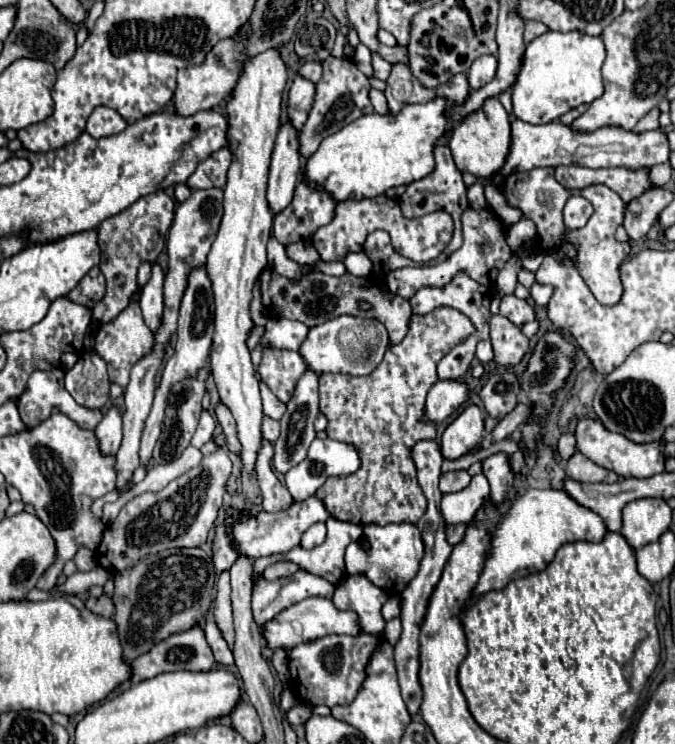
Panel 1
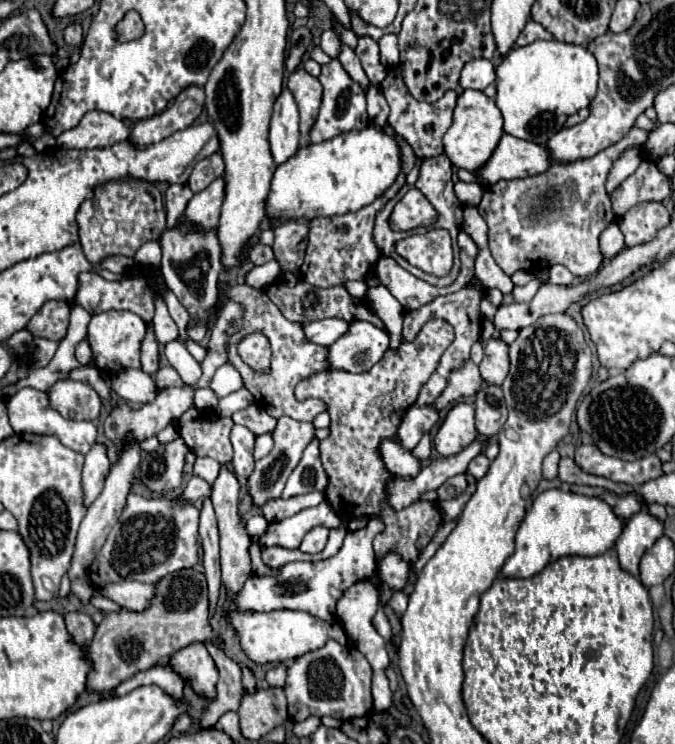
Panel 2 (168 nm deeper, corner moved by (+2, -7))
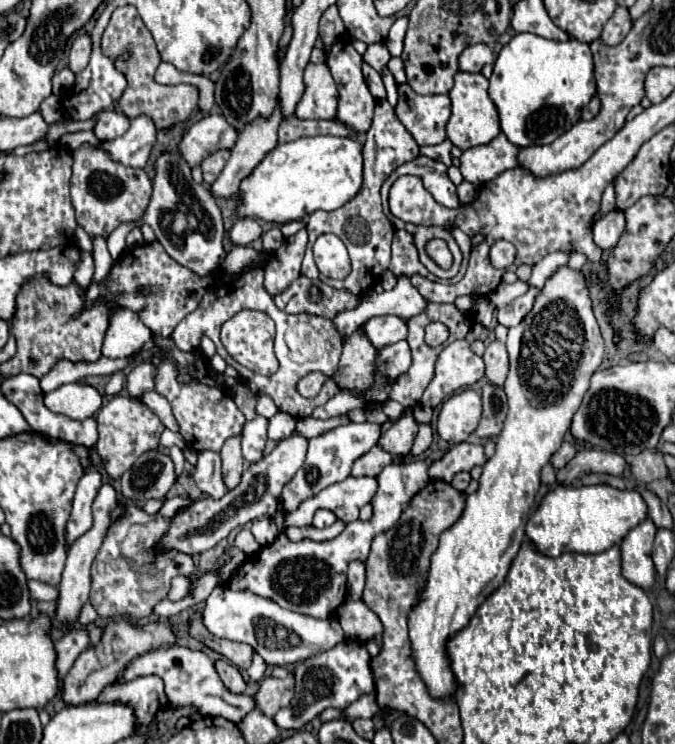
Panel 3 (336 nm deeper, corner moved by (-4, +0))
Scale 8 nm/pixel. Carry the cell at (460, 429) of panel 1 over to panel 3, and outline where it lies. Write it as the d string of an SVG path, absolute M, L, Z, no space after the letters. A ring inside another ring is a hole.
M465 389L449 397L437 421L437 433L449 445L467 441L467 437L477 429L481 419L481 397L473 389Z

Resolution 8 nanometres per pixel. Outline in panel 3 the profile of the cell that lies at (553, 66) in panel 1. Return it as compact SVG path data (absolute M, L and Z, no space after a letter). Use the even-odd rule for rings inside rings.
M519 33L515 35L497 55L493 65L493 75L489 79L489 97L493 99L499 119L501 131L507 139L517 147L531 147L531 145L547 145L553 143L559 135L569 131L581 117L581 109L589 103L595 95L595 77L593 77L593 55L587 43L569 39L565 43L537 37L533 33Z

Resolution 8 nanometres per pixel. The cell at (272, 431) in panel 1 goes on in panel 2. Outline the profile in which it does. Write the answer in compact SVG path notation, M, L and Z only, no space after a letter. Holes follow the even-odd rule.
M251 404L249 408L235 412L231 418L235 424L247 426L257 436L263 432L273 432L273 428L277 424L277 420L271 418L267 412L263 412L263 408L259 408L257 404Z

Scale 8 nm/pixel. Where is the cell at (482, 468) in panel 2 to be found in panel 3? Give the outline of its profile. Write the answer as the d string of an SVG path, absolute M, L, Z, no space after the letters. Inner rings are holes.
M459 443L453 445L439 461L435 461L429 469L429 475L439 481L451 481L459 471L471 471L477 465L485 465L487 457L483 453L483 445Z

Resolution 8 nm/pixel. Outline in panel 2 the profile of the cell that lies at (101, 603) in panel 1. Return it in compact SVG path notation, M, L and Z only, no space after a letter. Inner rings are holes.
M69 612L65 616L65 626L67 626L67 632L73 638L73 642L79 644L81 648L85 648L93 640L95 626L93 626L93 620L87 614L83 614L83 612Z

